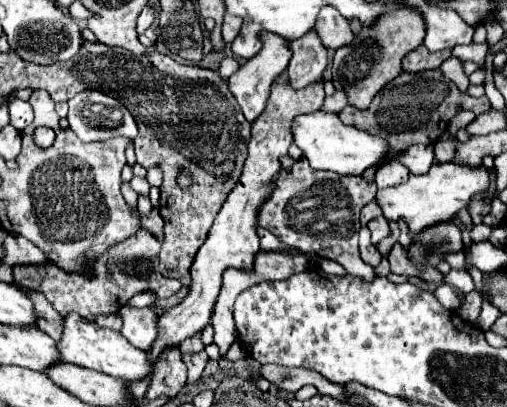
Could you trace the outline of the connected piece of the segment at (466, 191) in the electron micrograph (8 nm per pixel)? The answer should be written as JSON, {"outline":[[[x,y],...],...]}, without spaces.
{"outline":[[[433,164],[427,174],[415,176],[409,174],[409,180],[405,184],[377,190],[377,204],[383,210],[383,216],[389,222],[403,220],[409,228],[409,236],[415,238],[425,228],[431,228],[441,222],[449,222],[453,214],[467,206],[467,200],[475,192],[483,192],[483,188],[489,188],[491,174],[487,168],[463,168],[457,164]]]}

